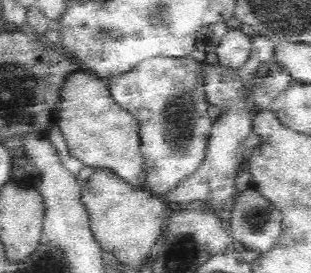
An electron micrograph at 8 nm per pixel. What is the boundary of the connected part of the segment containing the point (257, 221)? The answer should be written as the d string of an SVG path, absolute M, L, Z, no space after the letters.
M249 187L243 193L237 193L233 203L229 205L231 211L231 221L227 223L227 227L231 229L233 235L233 243L235 247L243 247L243 249L251 249L257 253L267 253L269 249L273 249L279 241L279 235L283 231L281 223L283 223L283 215L279 213L279 209L267 201L257 189Z

